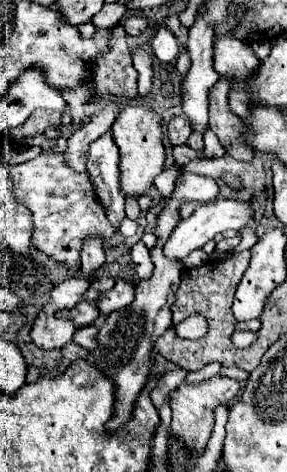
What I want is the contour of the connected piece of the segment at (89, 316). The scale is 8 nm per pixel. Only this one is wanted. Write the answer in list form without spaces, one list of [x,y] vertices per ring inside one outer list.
[[[79,302],[73,310],[61,310],[57,312],[59,318],[65,318],[65,320],[73,320],[73,324],[77,328],[83,328],[83,326],[91,326],[95,322],[95,318],[99,316],[99,308],[97,308],[97,302]]]

